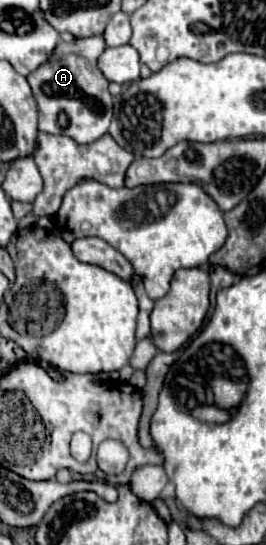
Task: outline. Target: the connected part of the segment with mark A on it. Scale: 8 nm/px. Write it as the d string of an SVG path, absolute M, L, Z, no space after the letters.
M104 35L76 37L72 43L60 41L54 55L26 77L38 103L40 131L72 137L76 143L92 143L108 131L112 121L112 95L108 91L108 79L98 69L98 57L104 49Z

